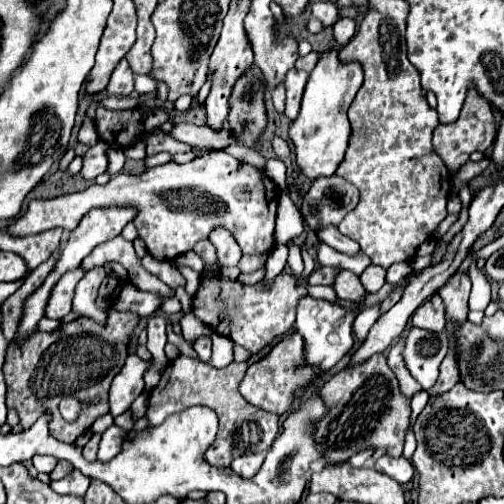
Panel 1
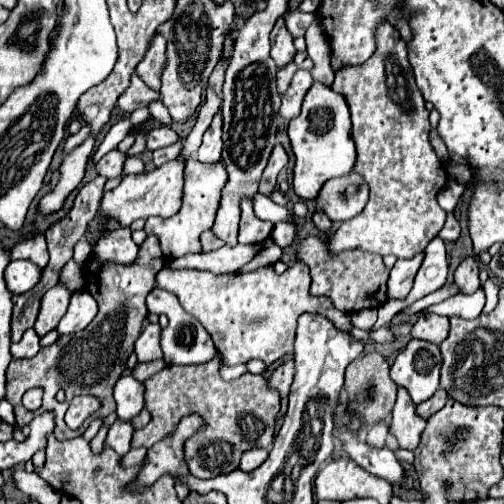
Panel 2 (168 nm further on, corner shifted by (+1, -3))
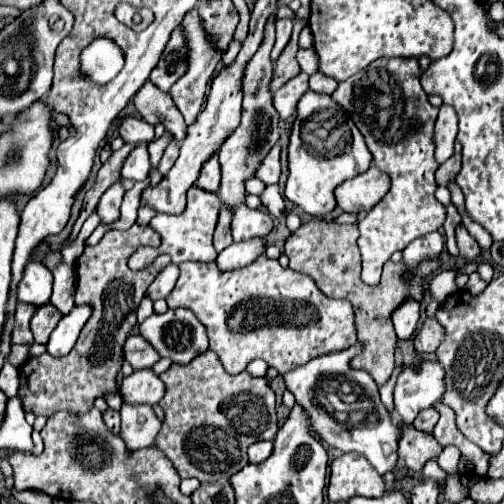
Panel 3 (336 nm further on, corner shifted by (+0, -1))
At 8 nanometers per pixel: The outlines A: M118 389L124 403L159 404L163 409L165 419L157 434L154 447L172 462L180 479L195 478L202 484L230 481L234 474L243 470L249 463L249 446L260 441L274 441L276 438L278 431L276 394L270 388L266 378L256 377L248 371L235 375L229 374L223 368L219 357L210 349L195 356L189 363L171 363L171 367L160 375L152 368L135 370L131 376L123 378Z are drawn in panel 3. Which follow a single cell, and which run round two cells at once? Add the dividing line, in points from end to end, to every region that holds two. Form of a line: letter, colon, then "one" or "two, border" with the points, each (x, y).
A: two, border (160, 375), (159, 377), (164, 384), (165, 391), (158, 403)

